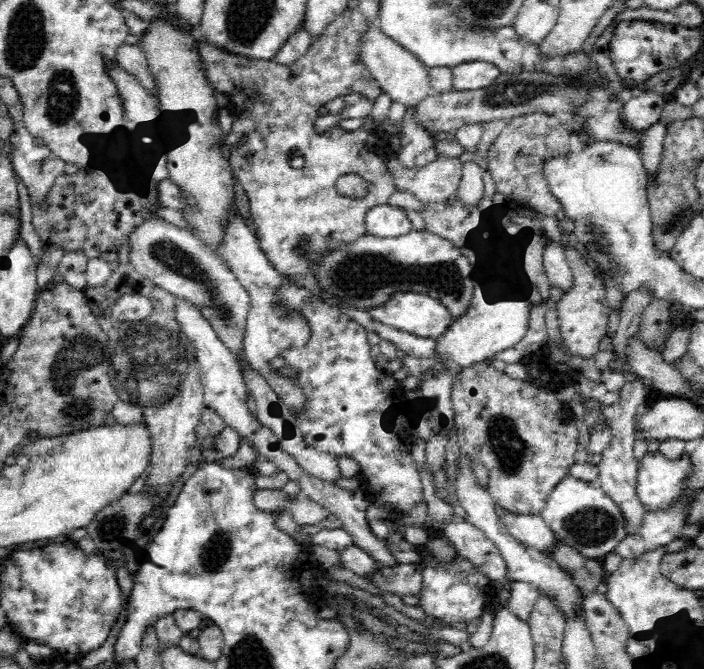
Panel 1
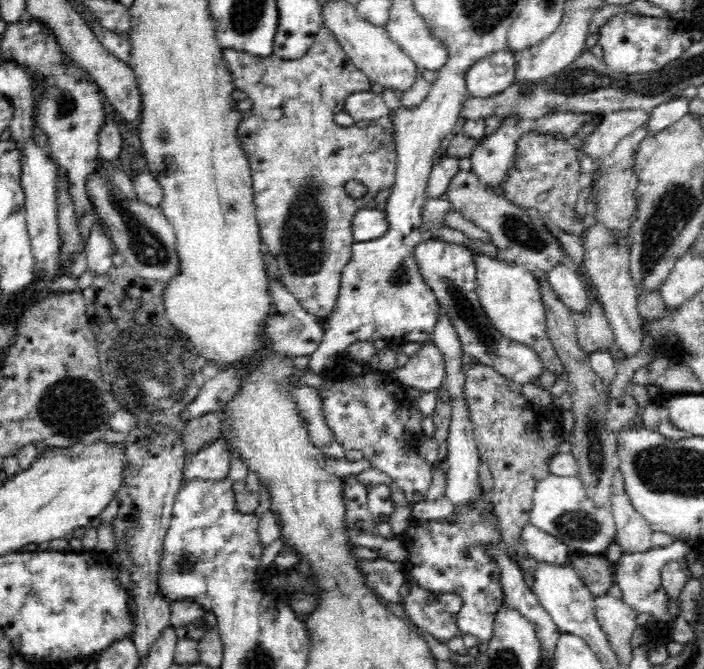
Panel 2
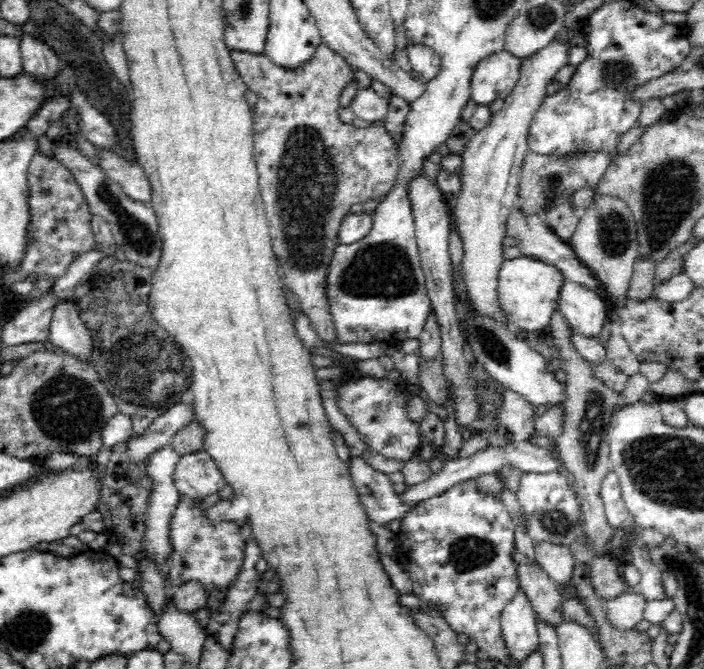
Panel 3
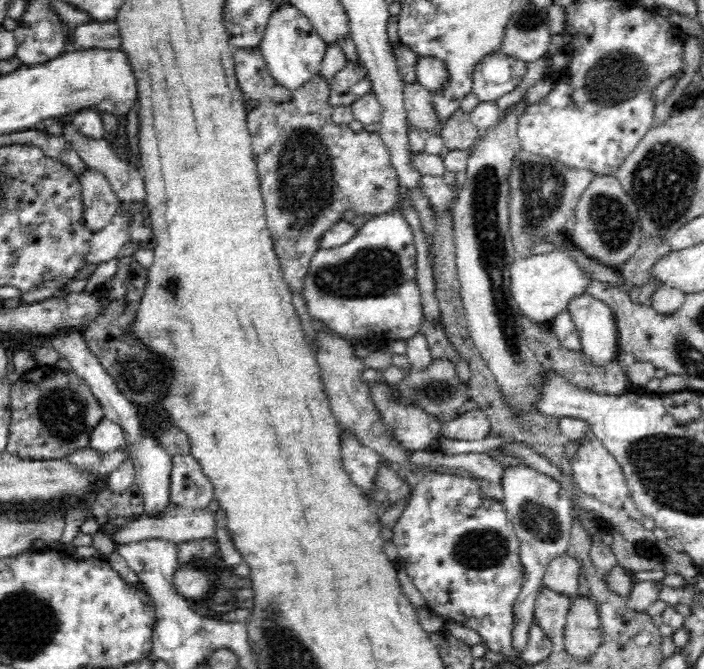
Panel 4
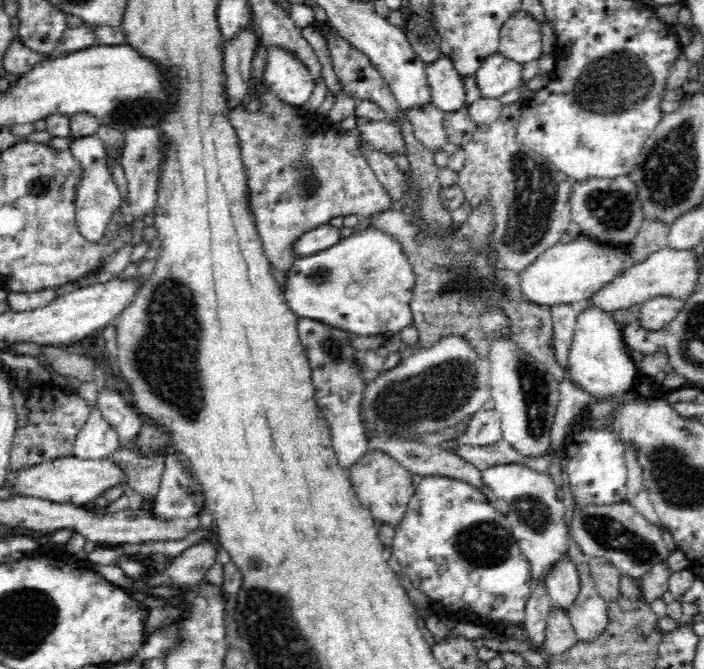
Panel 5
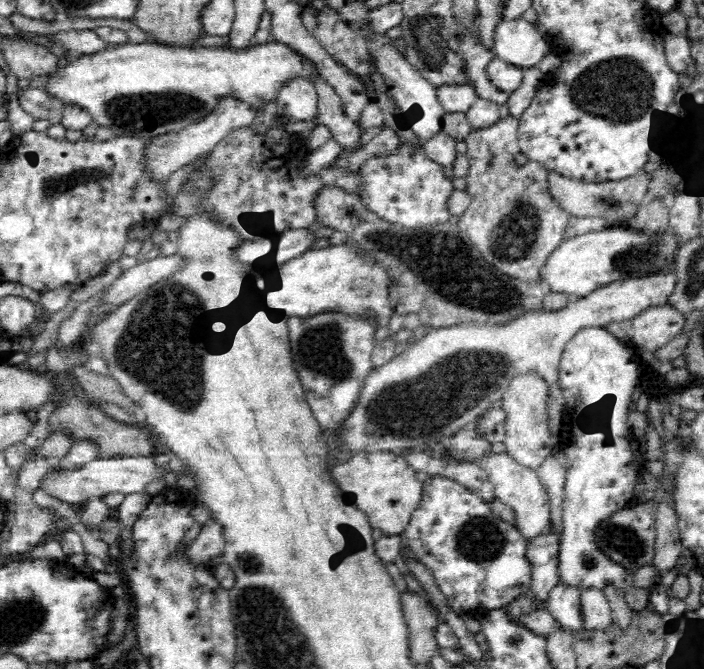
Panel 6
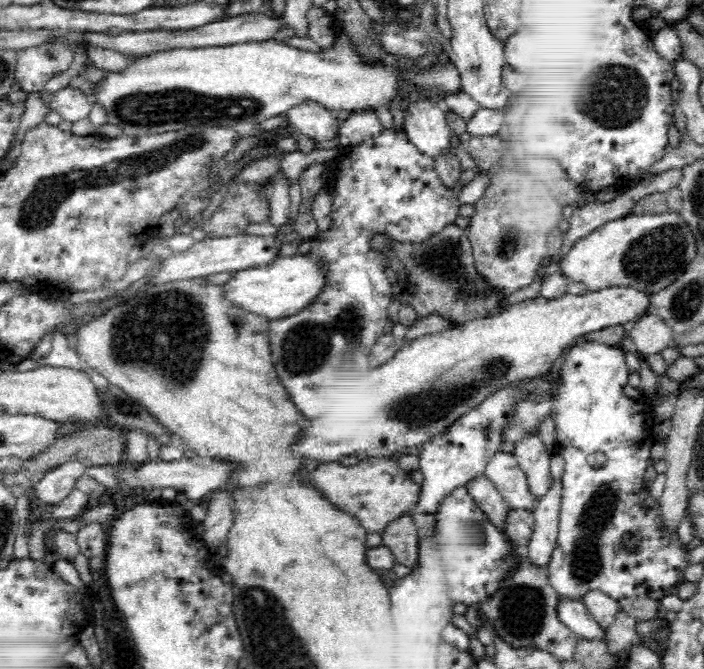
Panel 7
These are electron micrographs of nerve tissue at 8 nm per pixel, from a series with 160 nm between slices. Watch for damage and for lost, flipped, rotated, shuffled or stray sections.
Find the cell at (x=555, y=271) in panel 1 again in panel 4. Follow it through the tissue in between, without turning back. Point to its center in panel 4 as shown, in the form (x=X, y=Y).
(x=599, y=342)

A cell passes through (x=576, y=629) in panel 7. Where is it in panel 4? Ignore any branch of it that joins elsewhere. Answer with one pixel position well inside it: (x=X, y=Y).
(x=562, y=576)

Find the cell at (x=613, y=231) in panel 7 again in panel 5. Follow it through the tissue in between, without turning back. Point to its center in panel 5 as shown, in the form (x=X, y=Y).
(x=571, y=271)

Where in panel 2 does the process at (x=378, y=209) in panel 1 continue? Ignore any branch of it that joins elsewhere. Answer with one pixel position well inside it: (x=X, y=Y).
(x=369, y=225)

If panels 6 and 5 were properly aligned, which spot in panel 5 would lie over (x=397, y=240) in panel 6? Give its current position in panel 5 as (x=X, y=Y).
(x=397, y=240)

